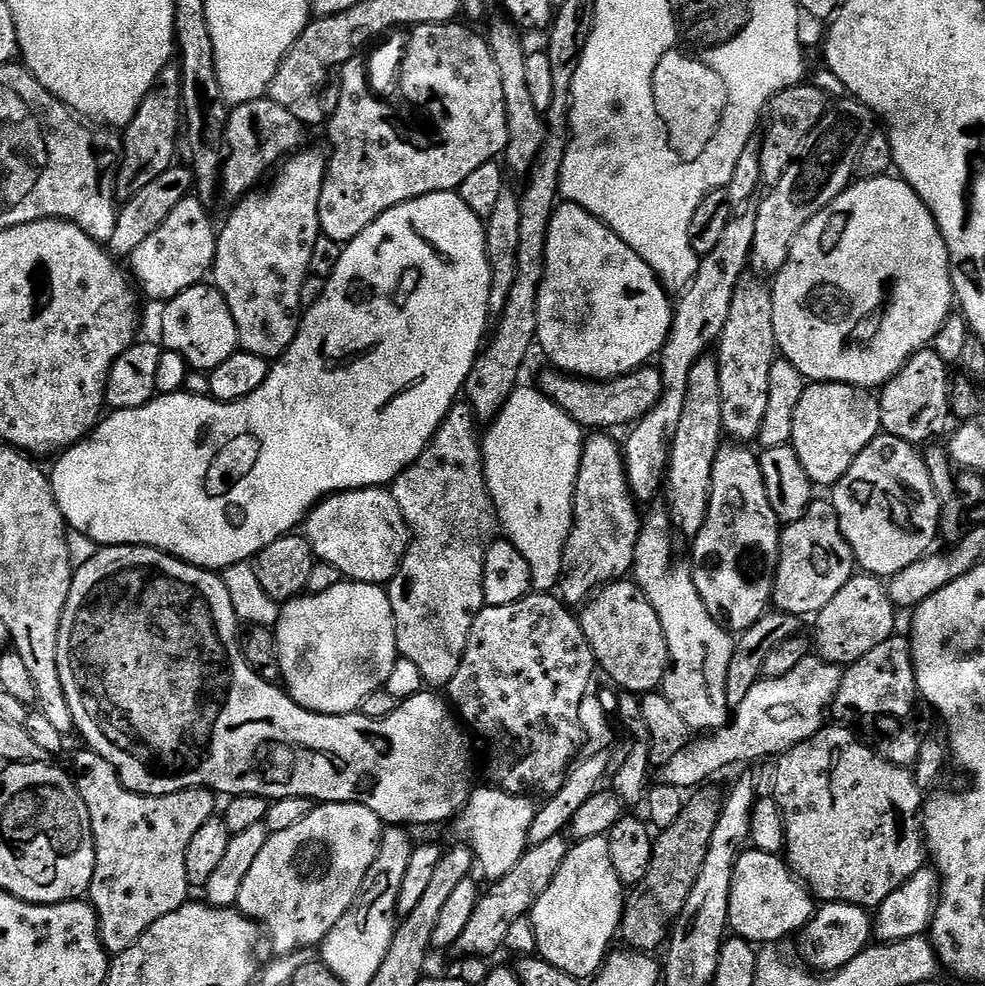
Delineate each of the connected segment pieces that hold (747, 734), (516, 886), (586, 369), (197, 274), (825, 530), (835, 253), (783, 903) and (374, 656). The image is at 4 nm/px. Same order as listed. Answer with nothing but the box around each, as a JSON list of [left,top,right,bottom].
[[659,656,843,790],[455,836,570,956],[536,202,674,382],[130,194,217,302],[772,499,853,617],[770,174,954,390],[728,847,818,946],[274,582,398,716]]

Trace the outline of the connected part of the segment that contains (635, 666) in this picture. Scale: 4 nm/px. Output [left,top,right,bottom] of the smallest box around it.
[578,578,668,694]

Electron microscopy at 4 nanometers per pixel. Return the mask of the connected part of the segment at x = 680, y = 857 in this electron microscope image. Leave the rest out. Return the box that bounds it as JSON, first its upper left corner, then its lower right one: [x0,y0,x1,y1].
[618,787,722,954]

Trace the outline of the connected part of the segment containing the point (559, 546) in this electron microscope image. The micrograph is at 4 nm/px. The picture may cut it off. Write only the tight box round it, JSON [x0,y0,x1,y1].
[483,387,586,594]

